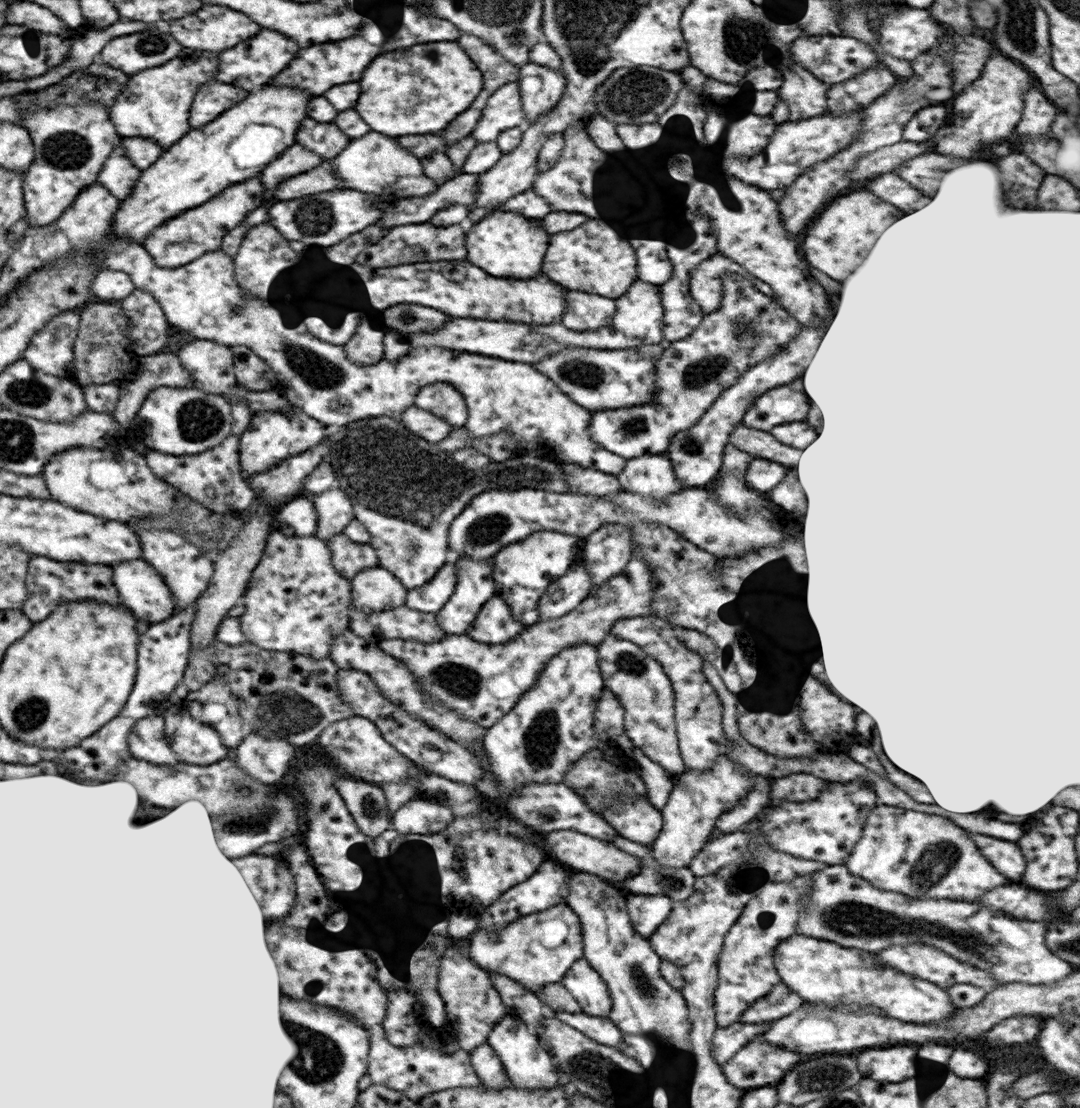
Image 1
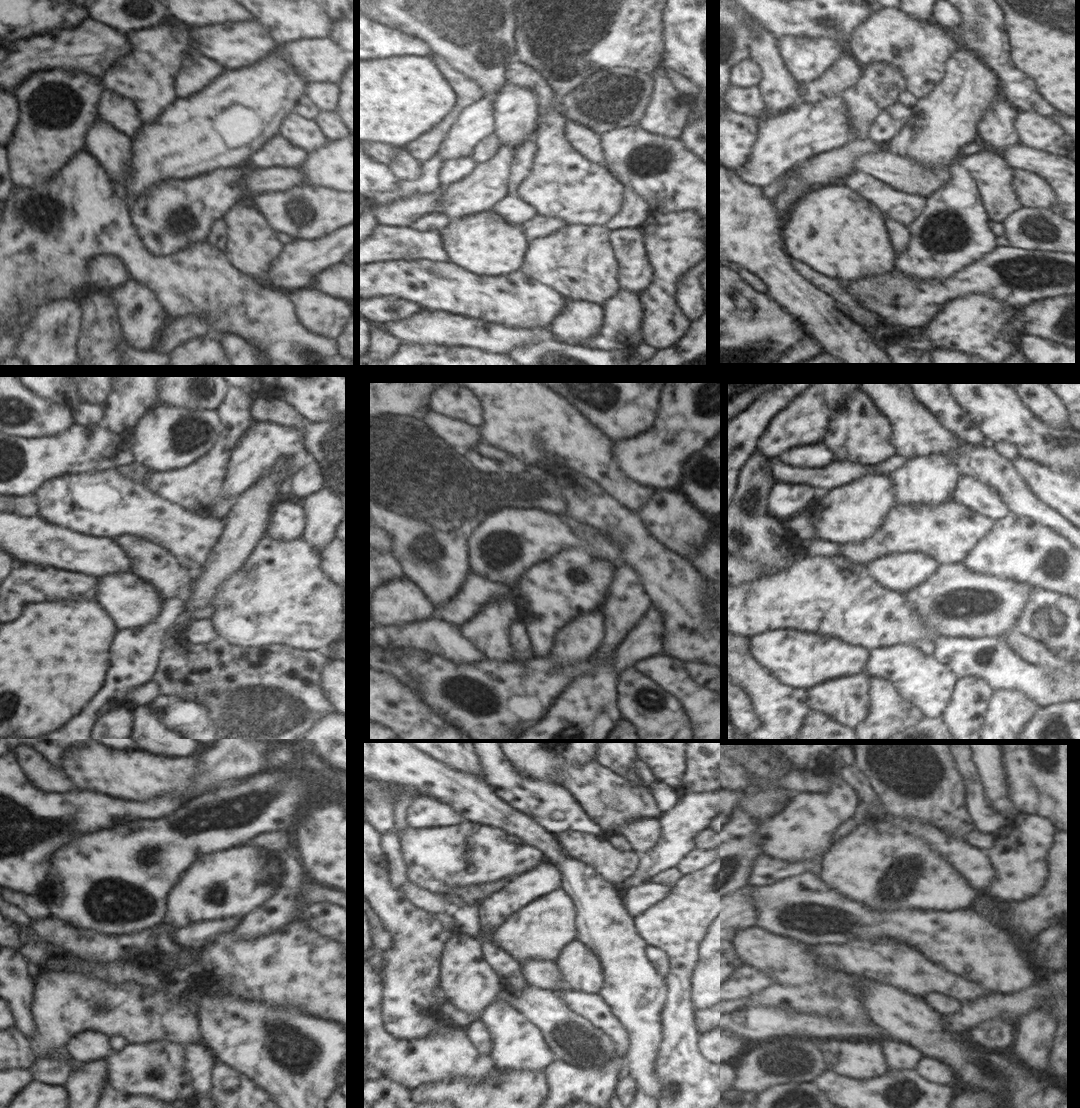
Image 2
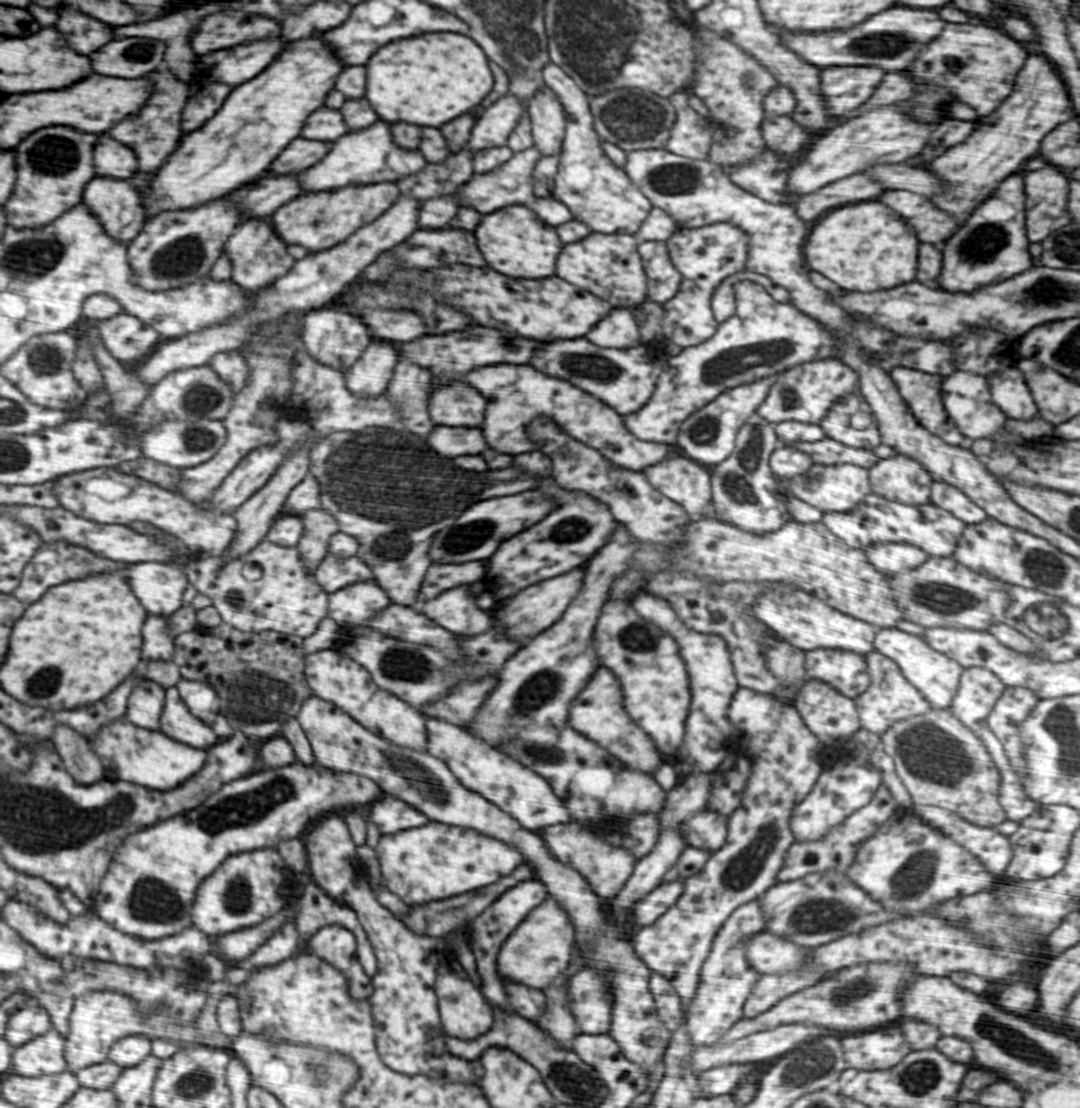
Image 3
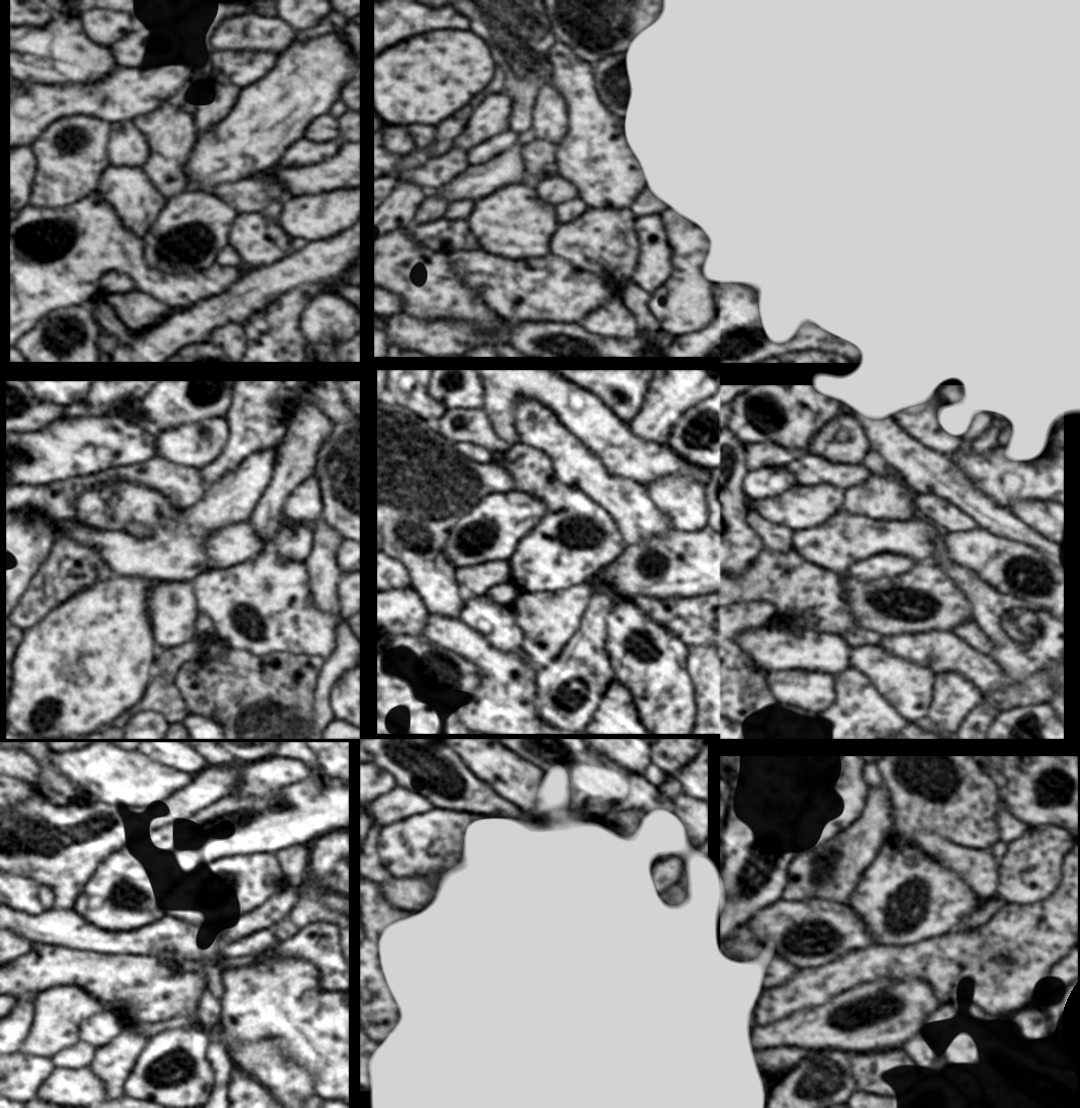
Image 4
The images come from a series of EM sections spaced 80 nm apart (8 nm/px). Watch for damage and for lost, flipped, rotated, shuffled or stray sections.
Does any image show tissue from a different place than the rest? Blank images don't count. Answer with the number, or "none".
none

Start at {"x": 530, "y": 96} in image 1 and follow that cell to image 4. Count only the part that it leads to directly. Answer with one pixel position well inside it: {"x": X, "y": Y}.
{"x": 549, "y": 115}

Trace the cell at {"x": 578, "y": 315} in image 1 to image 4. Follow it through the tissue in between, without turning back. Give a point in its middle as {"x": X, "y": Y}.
{"x": 615, "y": 321}

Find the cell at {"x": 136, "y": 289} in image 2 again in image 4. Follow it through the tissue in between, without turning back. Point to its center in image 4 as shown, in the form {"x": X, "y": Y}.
{"x": 139, "y": 311}

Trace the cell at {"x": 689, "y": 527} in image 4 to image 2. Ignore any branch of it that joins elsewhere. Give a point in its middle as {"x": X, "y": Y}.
{"x": 672, "y": 518}

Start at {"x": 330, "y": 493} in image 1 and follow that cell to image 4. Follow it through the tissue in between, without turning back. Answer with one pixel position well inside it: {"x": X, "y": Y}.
{"x": 324, "y": 573}

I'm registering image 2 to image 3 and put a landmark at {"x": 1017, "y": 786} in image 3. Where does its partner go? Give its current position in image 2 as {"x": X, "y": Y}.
{"x": 987, "y": 795}

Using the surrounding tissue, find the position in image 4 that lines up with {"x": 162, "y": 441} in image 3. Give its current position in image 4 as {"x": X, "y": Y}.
{"x": 169, "y": 437}

